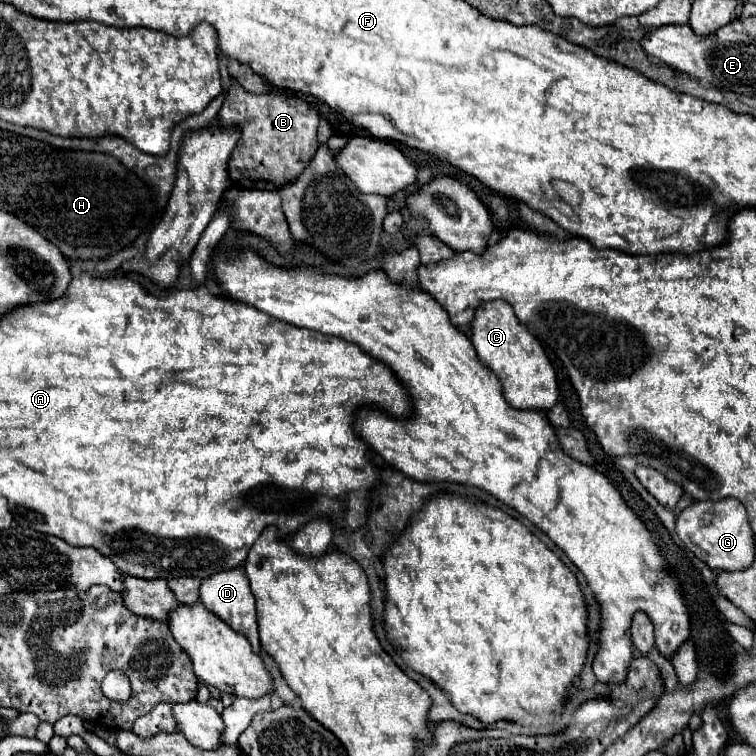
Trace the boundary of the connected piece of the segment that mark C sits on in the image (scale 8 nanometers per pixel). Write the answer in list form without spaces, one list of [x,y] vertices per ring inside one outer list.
[[[490,301],[478,307],[472,321],[472,343],[482,363],[498,375],[504,387],[504,397],[512,407],[538,411],[554,407],[558,399],[558,383],[552,363],[546,357],[540,341],[516,319],[508,303]]]

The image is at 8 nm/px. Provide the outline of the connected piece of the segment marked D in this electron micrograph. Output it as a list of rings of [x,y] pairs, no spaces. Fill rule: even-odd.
[[[230,569],[230,571],[220,571],[208,579],[202,581],[200,587],[200,601],[206,605],[206,609],[214,615],[218,615],[224,623],[228,623],[234,631],[246,635],[252,643],[254,651],[260,651],[260,639],[258,639],[258,621],[256,621],[256,607],[254,607],[254,595],[248,585],[248,577],[244,569]]]

